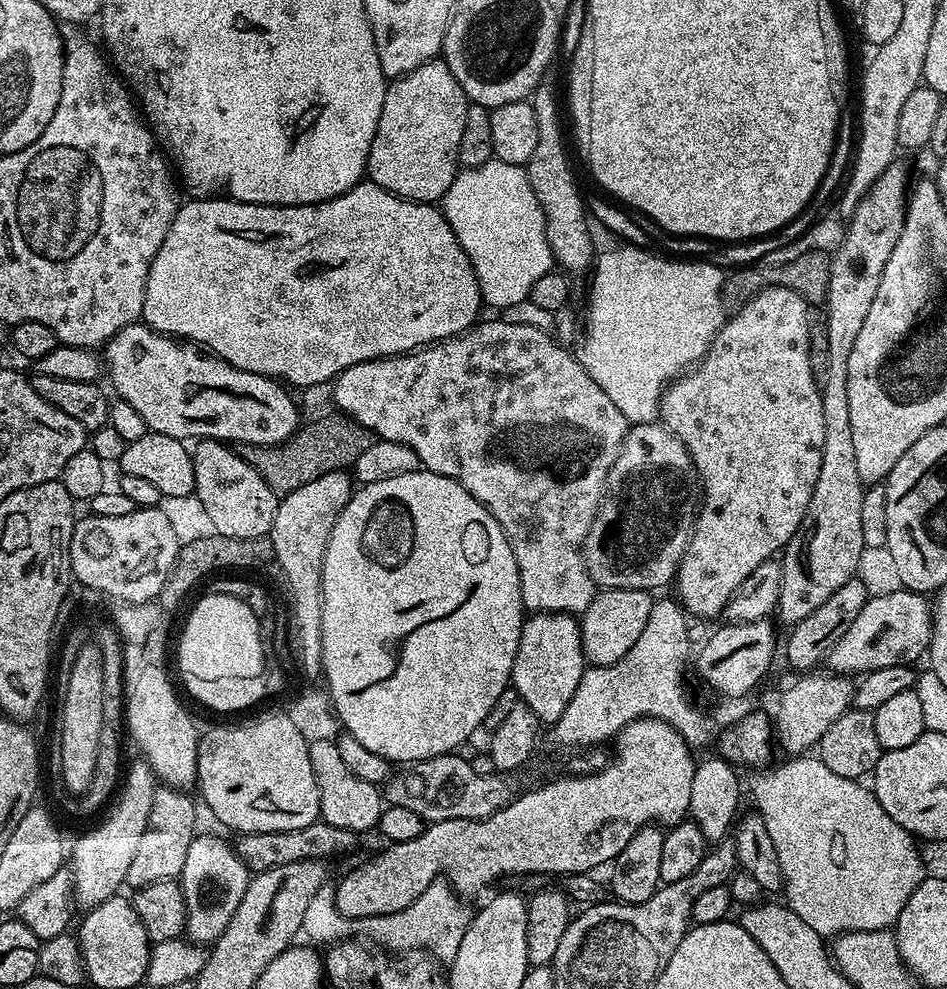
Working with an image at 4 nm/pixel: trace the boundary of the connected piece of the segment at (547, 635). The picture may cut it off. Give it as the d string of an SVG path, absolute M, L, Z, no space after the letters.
M533 612L525 619L510 684L518 690L523 704L534 710L541 723L550 726L559 720L568 702L572 700L585 669L580 625L573 615Z

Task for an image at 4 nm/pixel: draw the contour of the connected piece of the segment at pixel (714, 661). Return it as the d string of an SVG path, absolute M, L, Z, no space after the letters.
M771 619L758 622L725 623L694 656L696 672L704 679L708 688L713 688L720 696L744 696L760 684L760 679L768 672L772 659L778 656L778 640L772 629Z

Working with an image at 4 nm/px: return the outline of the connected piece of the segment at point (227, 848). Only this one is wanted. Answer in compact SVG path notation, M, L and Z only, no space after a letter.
M220 836L192 837L190 850L186 850L186 862L182 866L178 883L186 902L186 922L184 932L193 944L211 945L226 930L242 894L250 879L250 870L242 863L239 854L231 843L227 844Z

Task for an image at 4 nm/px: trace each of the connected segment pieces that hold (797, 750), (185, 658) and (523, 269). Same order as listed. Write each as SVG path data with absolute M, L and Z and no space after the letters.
M813 670L795 677L796 681L780 696L774 711L774 740L788 751L788 754L804 754L815 749L822 734L834 726L842 714L853 707L854 684L849 677L831 670Z
M212 592L207 594L192 608L192 613L188 616L188 621L184 624L184 629L180 632L180 645L176 648L176 656L178 661L178 668L188 668L188 672L196 672L196 676L252 676L260 669L260 651L259 647L262 645L262 636L260 636L260 624L262 624L261 617L254 614L254 610L250 610L250 606L246 606L246 602L242 602L233 596L226 594L218 594Z
M494 158L482 166L474 166L473 168L457 171L454 182L450 182L450 190L446 190L444 195L442 211L446 222L450 222L450 230L454 230L454 238L458 238L462 250L466 250L466 258L470 258L470 266L474 266L474 274L480 283L480 299L487 307L489 304L492 308L512 308L524 300L526 302L531 297L532 287L538 282L538 279L553 269L555 260L549 239L546 238L545 212L542 210L541 203L538 202L538 198L530 186L530 178L527 171L521 165L502 162Z

